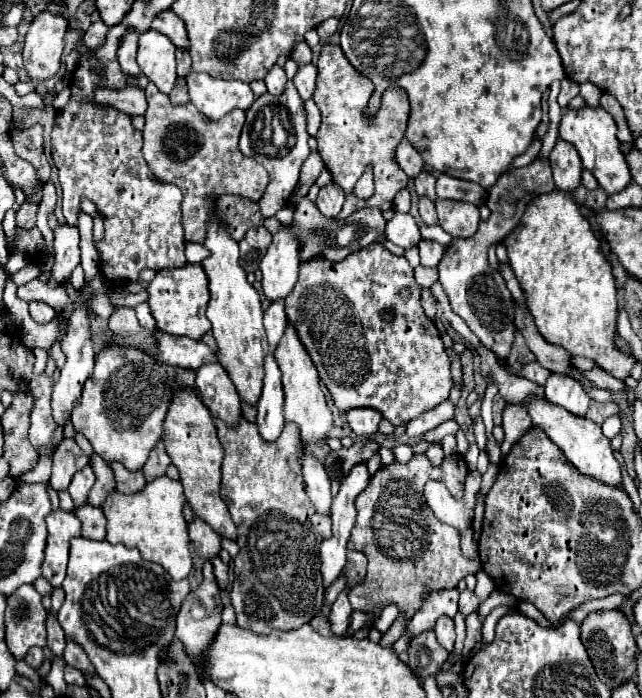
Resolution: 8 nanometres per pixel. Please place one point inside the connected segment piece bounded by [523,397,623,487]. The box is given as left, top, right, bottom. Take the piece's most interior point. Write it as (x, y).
(581, 440)

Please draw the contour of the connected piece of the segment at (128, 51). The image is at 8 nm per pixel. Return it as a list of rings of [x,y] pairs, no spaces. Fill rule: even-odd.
[[[129,31],[129,33],[123,37],[121,47],[119,47],[119,65],[121,65],[123,75],[129,77],[129,79],[139,79],[139,75],[141,75],[139,65],[137,65],[137,61],[135,61],[137,39],[139,39],[139,33]]]

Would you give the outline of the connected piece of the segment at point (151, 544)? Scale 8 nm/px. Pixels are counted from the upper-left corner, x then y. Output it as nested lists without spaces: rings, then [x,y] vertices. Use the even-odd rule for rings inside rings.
[[[159,477],[151,483],[145,485],[143,491],[133,493],[133,495],[119,495],[117,491],[113,491],[105,503],[103,503],[103,515],[107,519],[107,535],[105,541],[109,543],[123,543],[125,547],[135,547],[139,549],[139,553],[143,555],[143,559],[159,563],[163,569],[167,569],[167,573],[173,579],[185,579],[191,571],[191,553],[189,553],[189,535],[187,535],[187,521],[183,519],[183,503],[185,503],[185,495],[183,495],[183,487],[179,481],[173,481],[169,477]]]

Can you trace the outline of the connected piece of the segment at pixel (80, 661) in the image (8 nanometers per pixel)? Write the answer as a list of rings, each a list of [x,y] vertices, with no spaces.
[[[65,639],[65,641],[67,641],[67,645],[65,645],[65,653],[63,653],[65,663],[71,665],[71,667],[77,667],[77,669],[81,669],[81,671],[89,671],[89,673],[93,673],[95,669],[93,669],[93,665],[91,665],[91,661],[87,659],[87,655],[81,651],[81,647],[79,647],[73,639]]]

